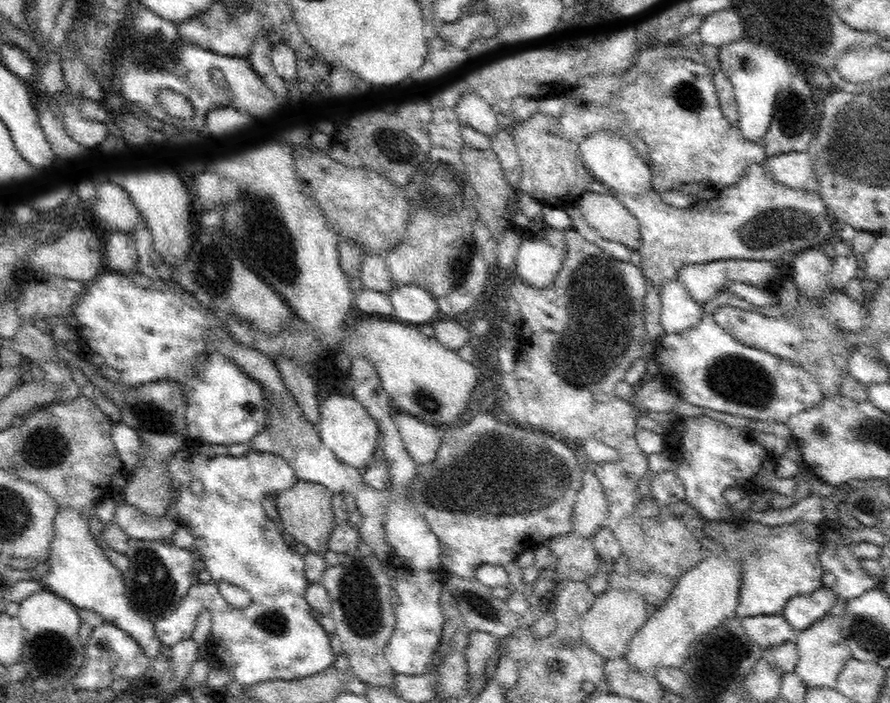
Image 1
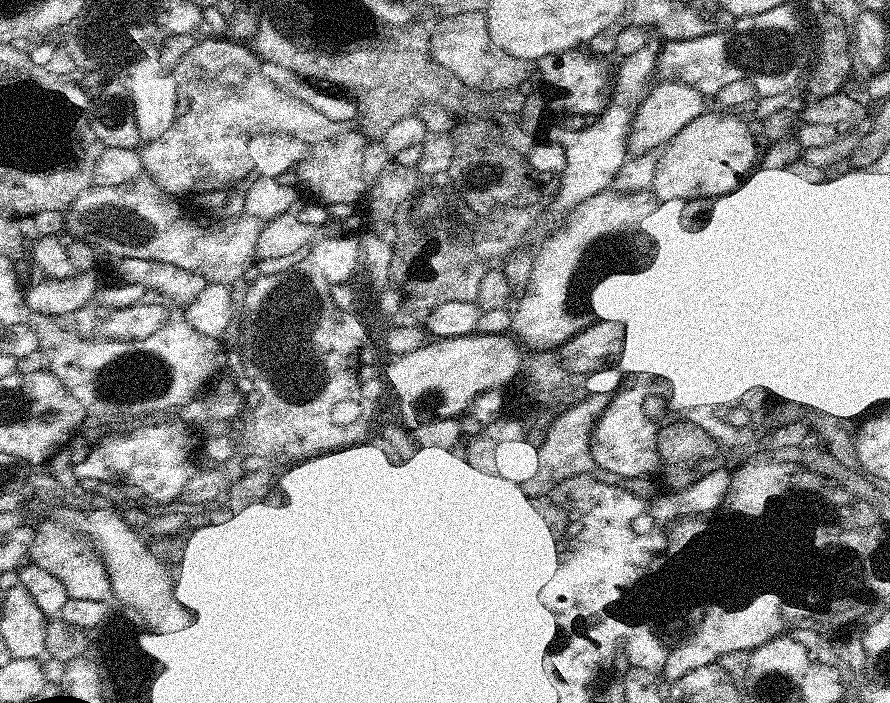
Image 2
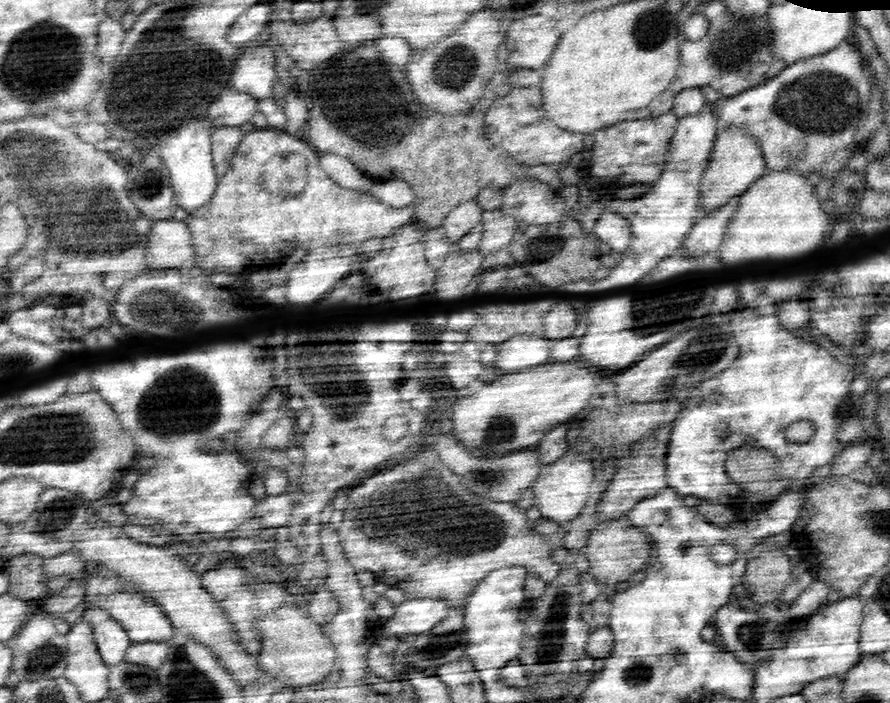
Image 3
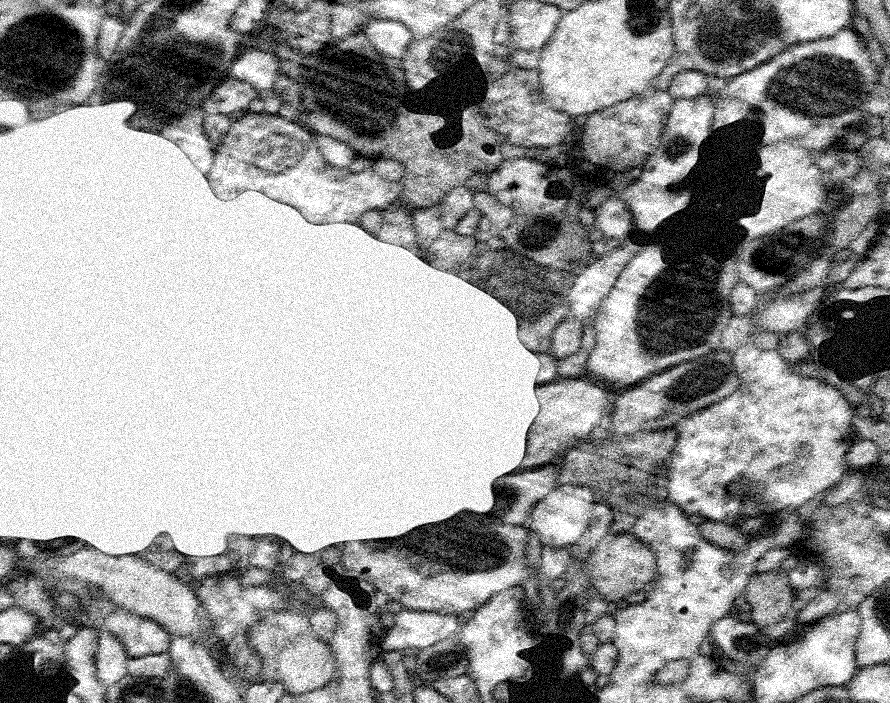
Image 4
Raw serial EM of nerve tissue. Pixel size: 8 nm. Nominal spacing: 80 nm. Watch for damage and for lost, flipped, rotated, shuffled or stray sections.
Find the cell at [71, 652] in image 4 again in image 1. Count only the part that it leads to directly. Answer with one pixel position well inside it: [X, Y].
[821, 652]

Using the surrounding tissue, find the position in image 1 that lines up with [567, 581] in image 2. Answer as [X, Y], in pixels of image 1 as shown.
[266, 561]

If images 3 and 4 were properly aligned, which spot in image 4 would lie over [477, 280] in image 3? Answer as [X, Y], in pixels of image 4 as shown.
[473, 258]

